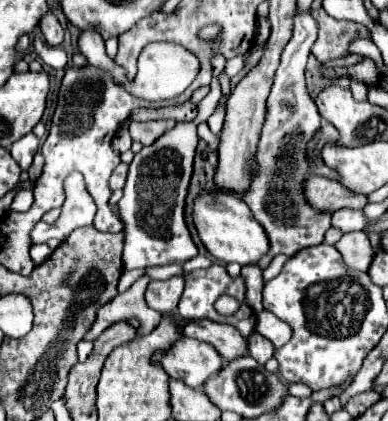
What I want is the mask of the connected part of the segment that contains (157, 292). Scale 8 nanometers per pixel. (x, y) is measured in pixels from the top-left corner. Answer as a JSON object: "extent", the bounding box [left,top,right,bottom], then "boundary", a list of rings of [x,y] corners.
{"extent":[145,277,183,315],"boundary":[[[171,277],[167,281],[151,281],[145,291],[145,301],[161,315],[169,315],[183,293],[183,277]]]}

